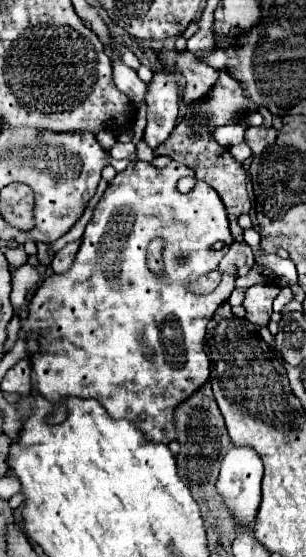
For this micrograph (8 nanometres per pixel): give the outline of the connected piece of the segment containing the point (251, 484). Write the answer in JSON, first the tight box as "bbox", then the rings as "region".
{"bbox":[217,446,263,524],"region":[[[231,446],[221,462],[221,472],[217,480],[217,492],[221,494],[227,510],[235,518],[237,524],[251,524],[257,516],[257,508],[261,502],[261,478],[263,478],[263,462],[255,456],[253,448],[237,448]]]}

